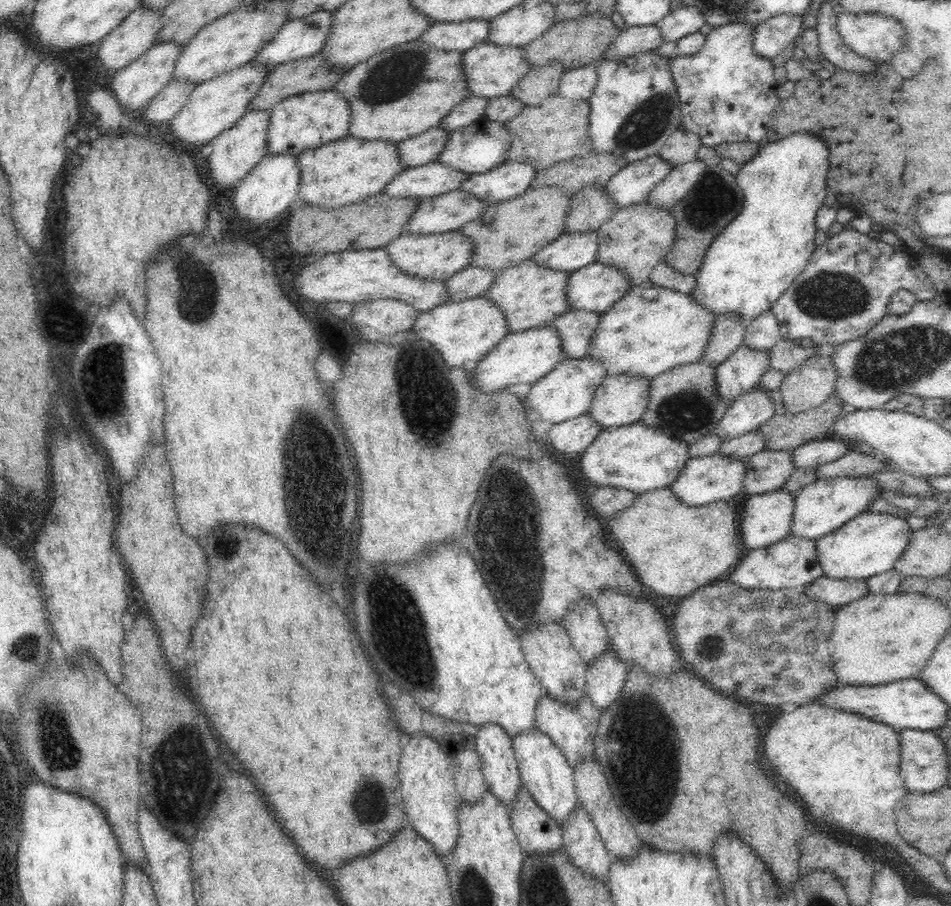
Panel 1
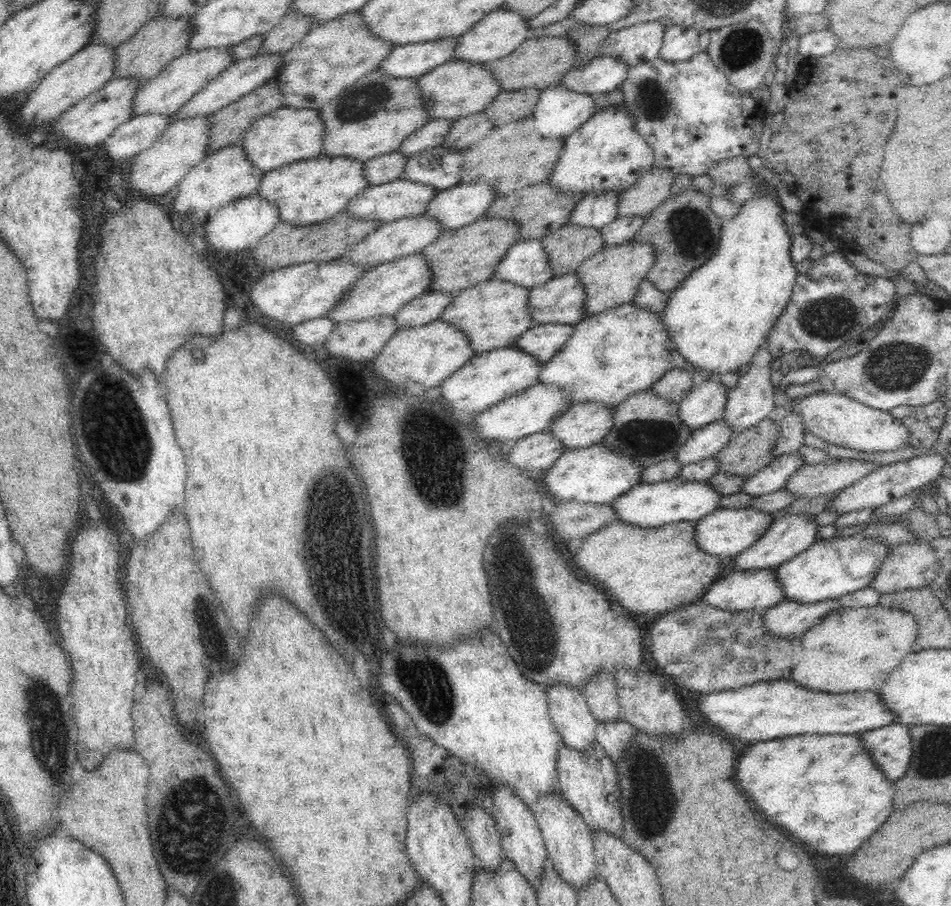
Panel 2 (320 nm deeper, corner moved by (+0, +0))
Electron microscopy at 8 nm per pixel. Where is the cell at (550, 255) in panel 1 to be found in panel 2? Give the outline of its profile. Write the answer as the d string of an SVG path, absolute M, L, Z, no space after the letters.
M541 239L512 244L496 264L491 278L529 289L550 280L548 257Z

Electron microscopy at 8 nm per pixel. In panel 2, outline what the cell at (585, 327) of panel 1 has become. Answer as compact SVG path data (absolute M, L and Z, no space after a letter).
M572 324L534 325L515 340L514 346L521 352L532 355L534 359L544 363L560 351L574 330Z

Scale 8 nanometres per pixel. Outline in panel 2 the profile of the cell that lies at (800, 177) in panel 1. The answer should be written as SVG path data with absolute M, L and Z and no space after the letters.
M768 192L745 202L738 214L723 222L716 252L669 292L661 322L679 355L694 368L713 375L713 380L726 372L737 374L740 367L752 364L756 352L790 302L797 274L790 257L791 239L780 216L782 209L780 199L773 198Z

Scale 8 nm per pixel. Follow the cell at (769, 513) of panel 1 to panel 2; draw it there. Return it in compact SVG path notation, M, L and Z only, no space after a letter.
M750 507L718 508L695 522L694 541L696 541L696 547L700 547L700 551L714 555L716 558L734 557L746 550L748 546L752 546L772 523L770 513L754 511Z

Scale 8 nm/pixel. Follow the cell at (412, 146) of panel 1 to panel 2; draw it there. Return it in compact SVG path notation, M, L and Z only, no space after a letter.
M398 151L375 156L363 163L364 179L368 186L384 184L396 179L400 179L407 156Z

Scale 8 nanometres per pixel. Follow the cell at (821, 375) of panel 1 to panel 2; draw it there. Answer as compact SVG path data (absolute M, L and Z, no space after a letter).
M790 411L778 425L778 438L772 446L773 454L771 456L773 456L773 460L798 451L803 445L804 432L806 431L800 414L794 413L794 411Z

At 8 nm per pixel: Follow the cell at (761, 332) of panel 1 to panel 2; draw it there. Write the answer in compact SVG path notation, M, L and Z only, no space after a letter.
M764 340L764 344L762 344L759 352L756 352L752 364L748 366L749 369L747 372L739 375L737 384L733 388L728 389L722 419L728 425L728 429L734 431L734 435L755 427L760 421L766 420L768 414L775 409L774 395L776 388L772 386L770 380L770 374L773 372L770 369L770 362L772 360L773 357L767 350L767 345Z

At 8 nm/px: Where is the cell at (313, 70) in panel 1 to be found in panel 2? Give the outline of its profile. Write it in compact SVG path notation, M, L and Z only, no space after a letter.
M270 80L236 102L216 111L208 117L206 155L239 143L246 130L252 126L254 119L268 115L269 112L280 108L281 104L282 95L278 83L276 80Z

